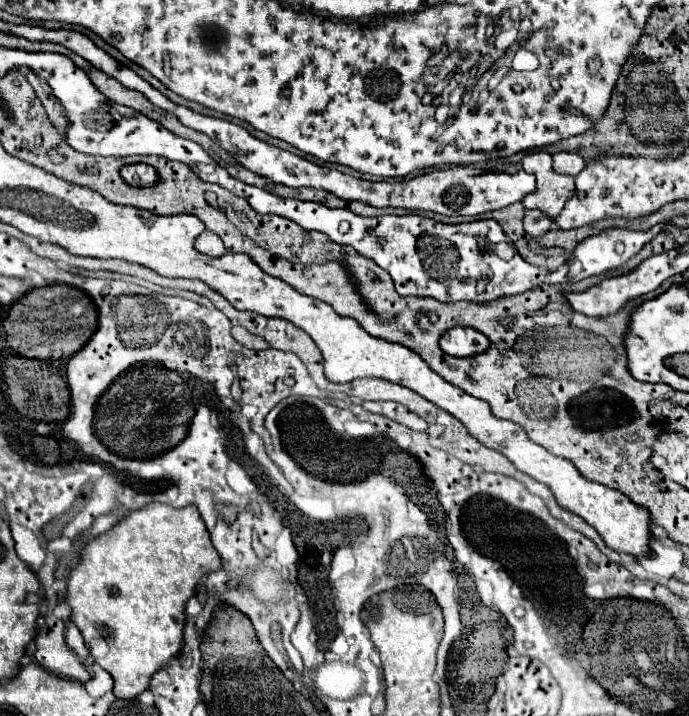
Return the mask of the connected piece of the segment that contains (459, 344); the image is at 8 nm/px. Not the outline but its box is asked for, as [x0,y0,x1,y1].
[438,326,490,356]

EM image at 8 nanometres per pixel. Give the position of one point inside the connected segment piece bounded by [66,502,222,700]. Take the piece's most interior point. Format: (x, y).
(130, 588)

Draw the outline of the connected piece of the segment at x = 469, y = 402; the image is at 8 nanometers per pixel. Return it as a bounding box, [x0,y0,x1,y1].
[70,190,652,558]

